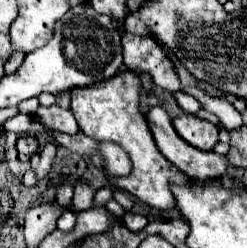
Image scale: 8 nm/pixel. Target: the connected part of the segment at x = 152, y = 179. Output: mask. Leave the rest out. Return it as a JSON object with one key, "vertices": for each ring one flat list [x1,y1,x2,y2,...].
{"vertices":[[118,72,114,78,104,82,96,82,92,86,82,86,72,90,72,104,70,110,84,134,96,140,110,140,128,152,132,160,132,174,126,178,108,178,114,186,134,194,138,200,146,202,158,210,172,210,176,206,174,196,168,188,168,182,174,184,188,184,192,182,186,174,182,174,172,162,168,162,162,152,158,150,152,132,148,128,146,116,140,112,140,78,136,72]]}

